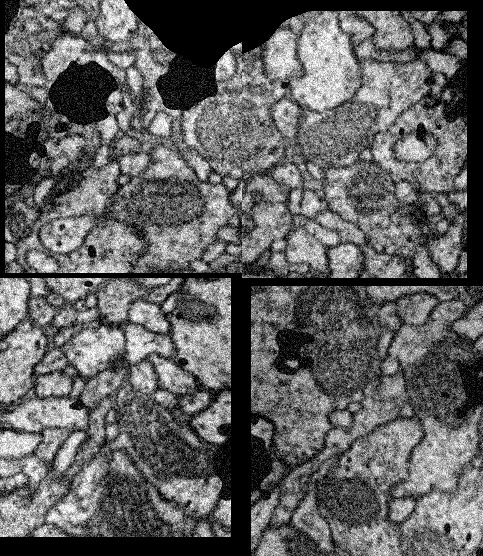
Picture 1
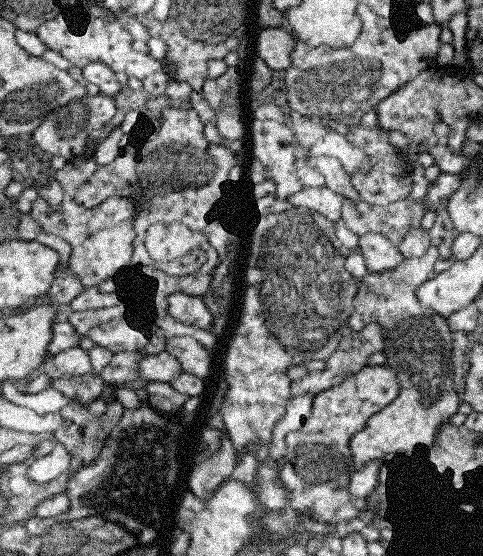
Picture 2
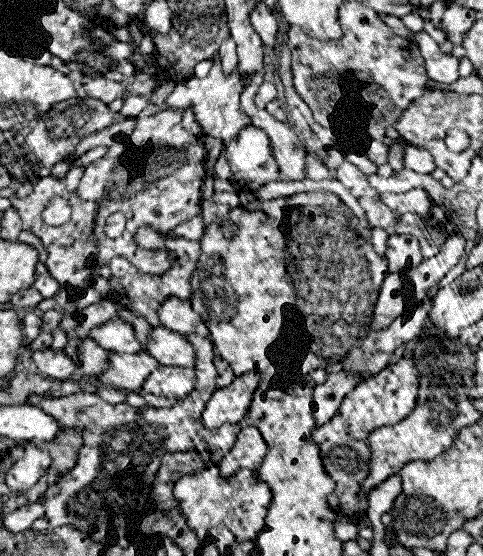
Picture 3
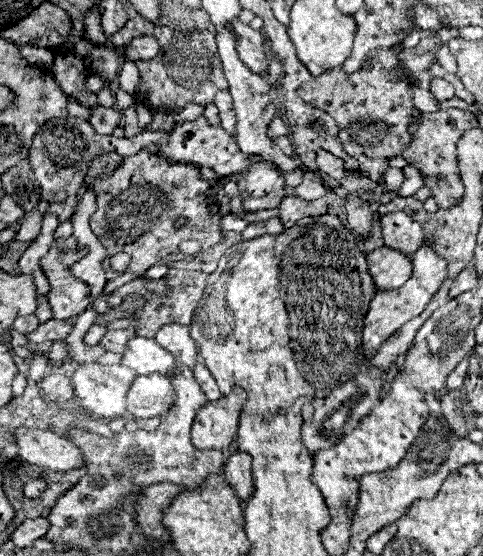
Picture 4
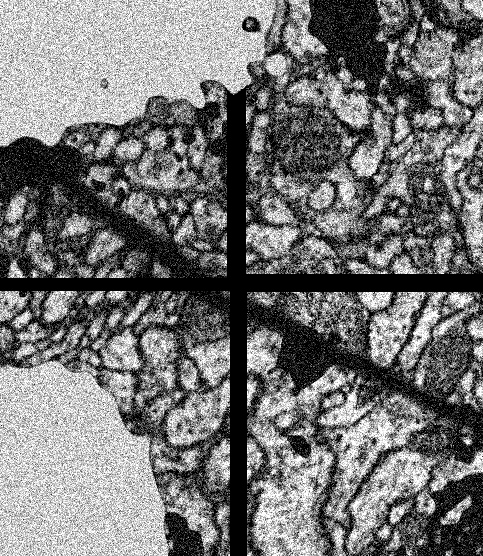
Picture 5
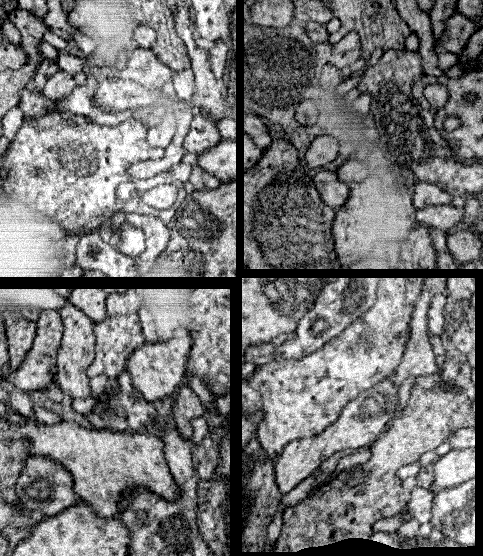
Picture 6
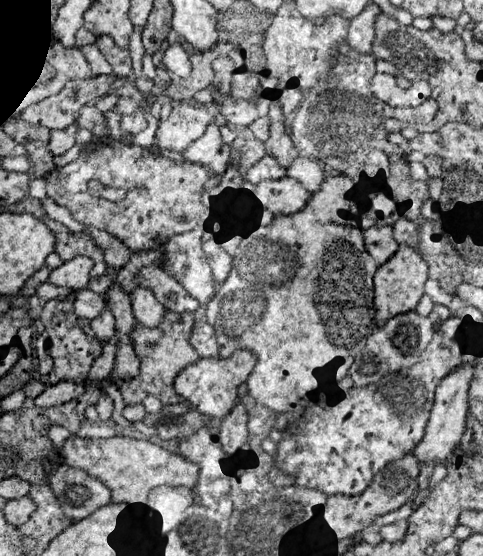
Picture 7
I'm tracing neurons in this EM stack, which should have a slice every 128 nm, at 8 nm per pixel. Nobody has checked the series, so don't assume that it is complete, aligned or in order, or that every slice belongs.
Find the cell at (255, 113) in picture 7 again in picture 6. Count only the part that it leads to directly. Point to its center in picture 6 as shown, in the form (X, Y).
(144, 68)

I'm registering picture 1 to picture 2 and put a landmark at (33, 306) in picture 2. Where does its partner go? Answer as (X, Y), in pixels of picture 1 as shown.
(7, 330)

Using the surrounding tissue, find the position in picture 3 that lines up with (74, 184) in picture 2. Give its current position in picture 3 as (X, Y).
(60, 187)

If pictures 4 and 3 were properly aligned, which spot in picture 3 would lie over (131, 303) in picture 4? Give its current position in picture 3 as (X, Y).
(127, 275)

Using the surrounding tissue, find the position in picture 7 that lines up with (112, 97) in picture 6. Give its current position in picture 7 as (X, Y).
(186, 126)

